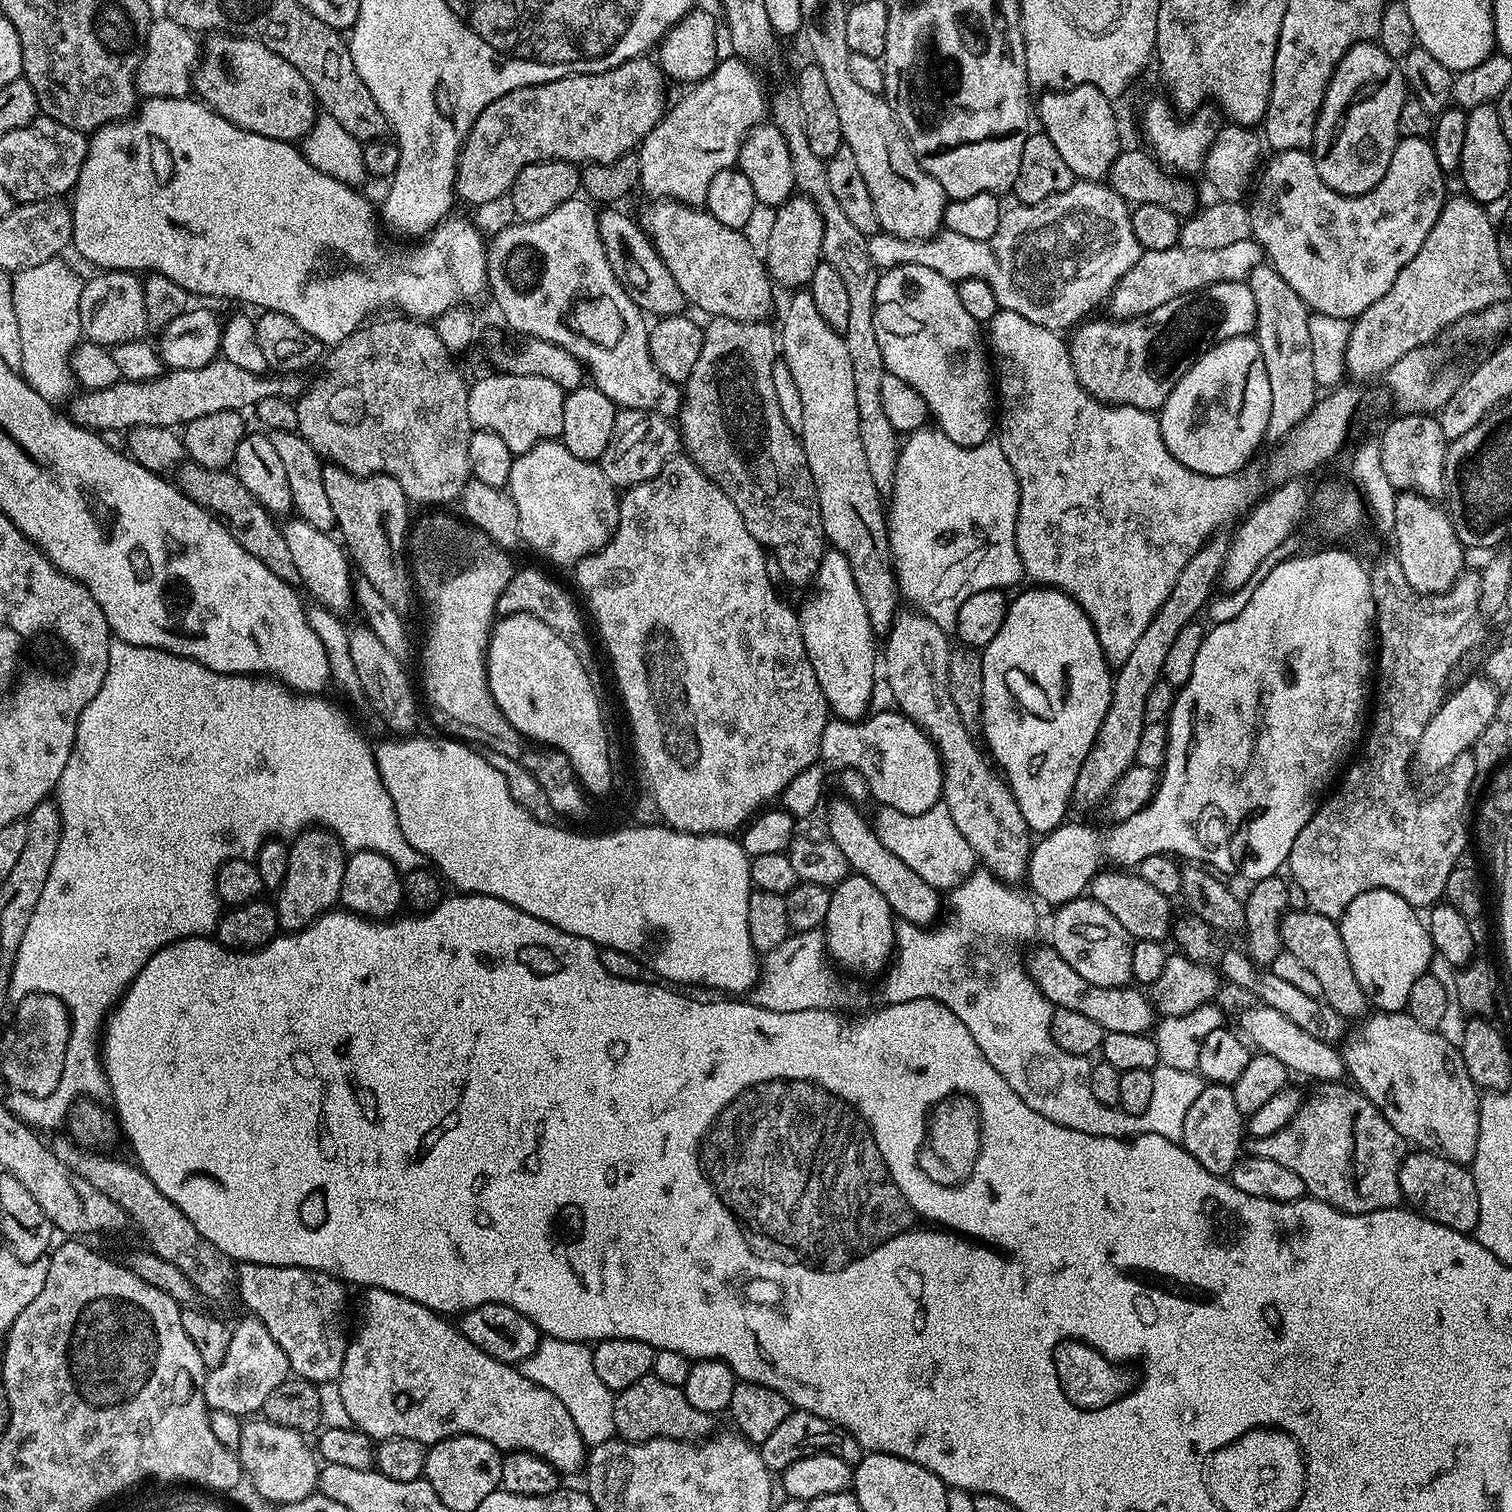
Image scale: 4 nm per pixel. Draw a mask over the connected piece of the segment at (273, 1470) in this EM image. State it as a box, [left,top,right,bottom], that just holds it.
[238,1418,321,1506]

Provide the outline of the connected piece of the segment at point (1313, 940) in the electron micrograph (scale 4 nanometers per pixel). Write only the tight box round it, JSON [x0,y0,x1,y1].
[1280,910,1370,1018]

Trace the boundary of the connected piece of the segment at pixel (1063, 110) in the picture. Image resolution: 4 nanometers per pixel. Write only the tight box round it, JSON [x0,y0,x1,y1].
[1039,84,1122,181]

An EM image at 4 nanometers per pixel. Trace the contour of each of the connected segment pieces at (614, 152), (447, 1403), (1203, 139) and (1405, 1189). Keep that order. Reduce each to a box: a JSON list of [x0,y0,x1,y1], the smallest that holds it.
[[455,55,666,204],[338,1288,586,1474],[1140,99,1222,174],[1398,1150,1478,1233]]

